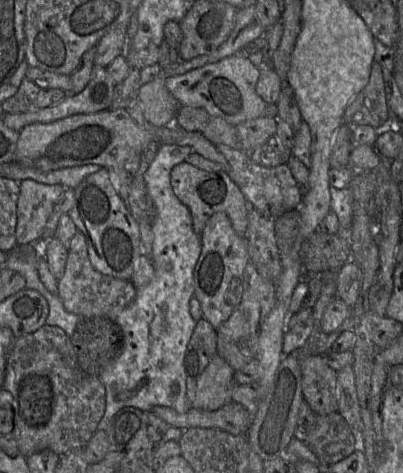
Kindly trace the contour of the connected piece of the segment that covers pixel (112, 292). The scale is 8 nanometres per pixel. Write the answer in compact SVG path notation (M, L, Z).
M77 229L69 249L65 273L58 281L58 296L66 311L82 318L114 318L134 301L136 288L131 280L114 278L95 270L88 256L86 238Z

